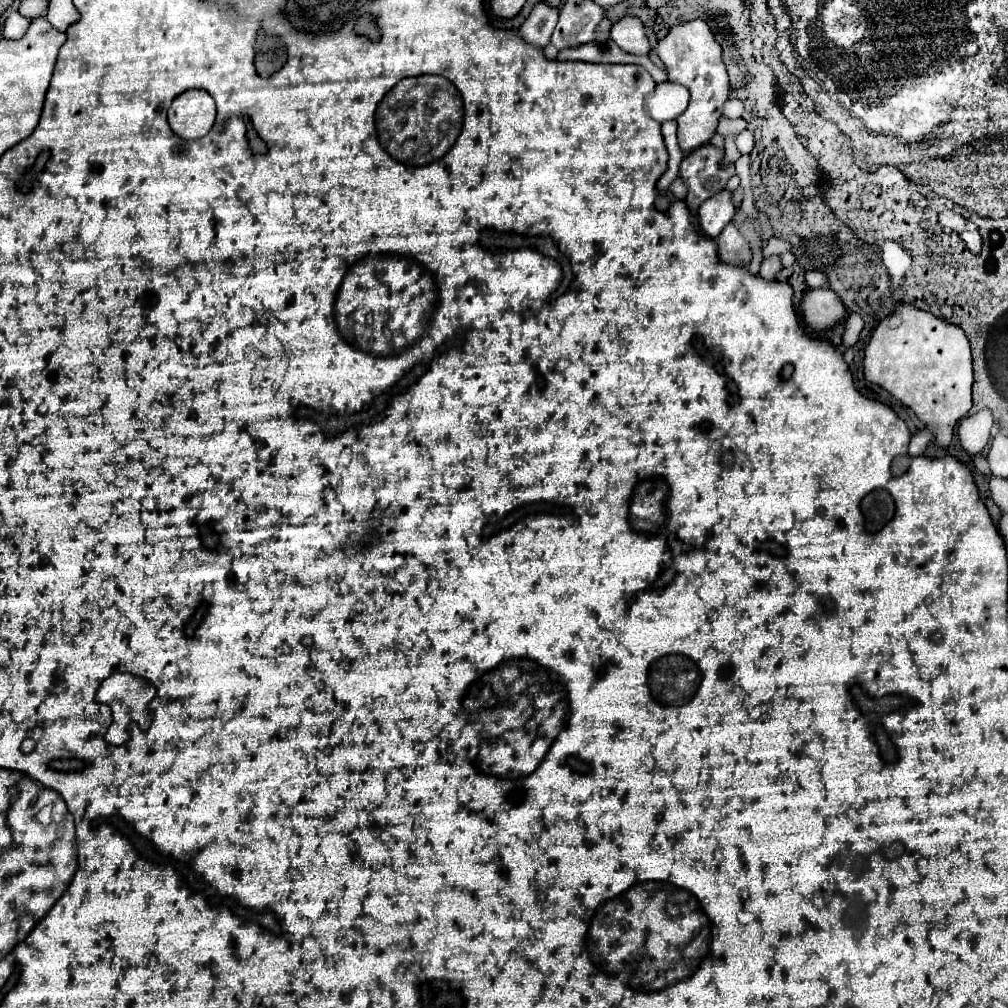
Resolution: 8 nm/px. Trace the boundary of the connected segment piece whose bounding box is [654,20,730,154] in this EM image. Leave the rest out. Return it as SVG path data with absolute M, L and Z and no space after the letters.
M692 20L674 26L668 32L668 36L656 44L654 52L666 66L670 82L678 82L690 90L690 104L686 112L678 118L678 146L682 148L682 152L688 154L688 150L696 150L696 146L704 146L704 142L710 144L718 128L724 102L728 100L730 94L728 74L722 62L722 48L716 42L714 34L710 32L704 20Z

